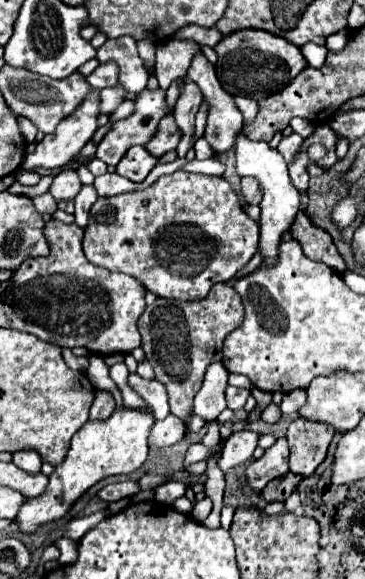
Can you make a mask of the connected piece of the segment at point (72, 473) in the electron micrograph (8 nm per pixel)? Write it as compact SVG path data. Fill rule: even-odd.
M127 408L115 410L105 424L93 424L87 422L77 436L71 440L71 448L65 456L65 460L55 466L53 474L49 476L49 486L41 496L27 498L17 514L17 524L23 534L35 534L39 526L55 522L63 518L71 506L99 480L107 476L117 476L117 474L131 474L137 468L143 466L147 458L147 436L153 426L155 418L153 414L147 412L131 412Z

